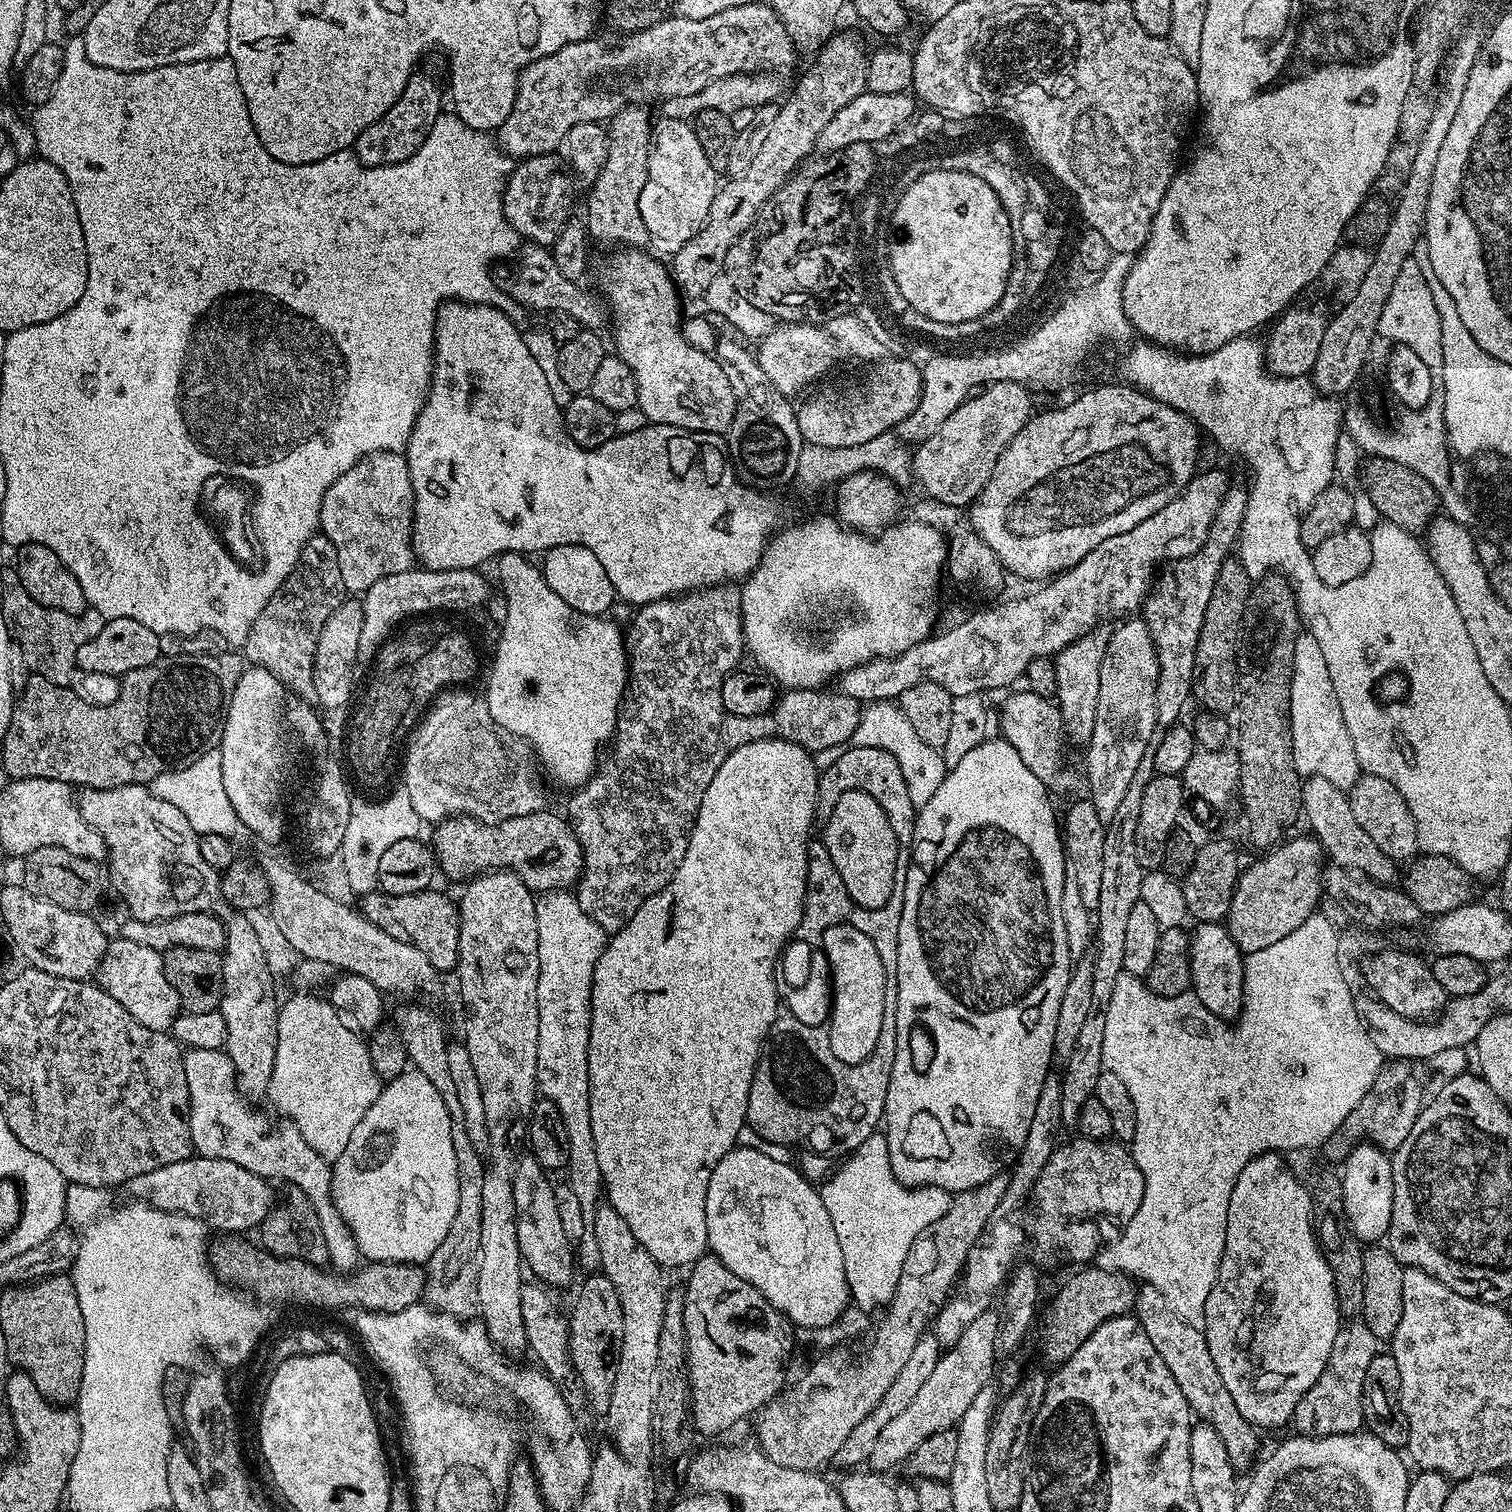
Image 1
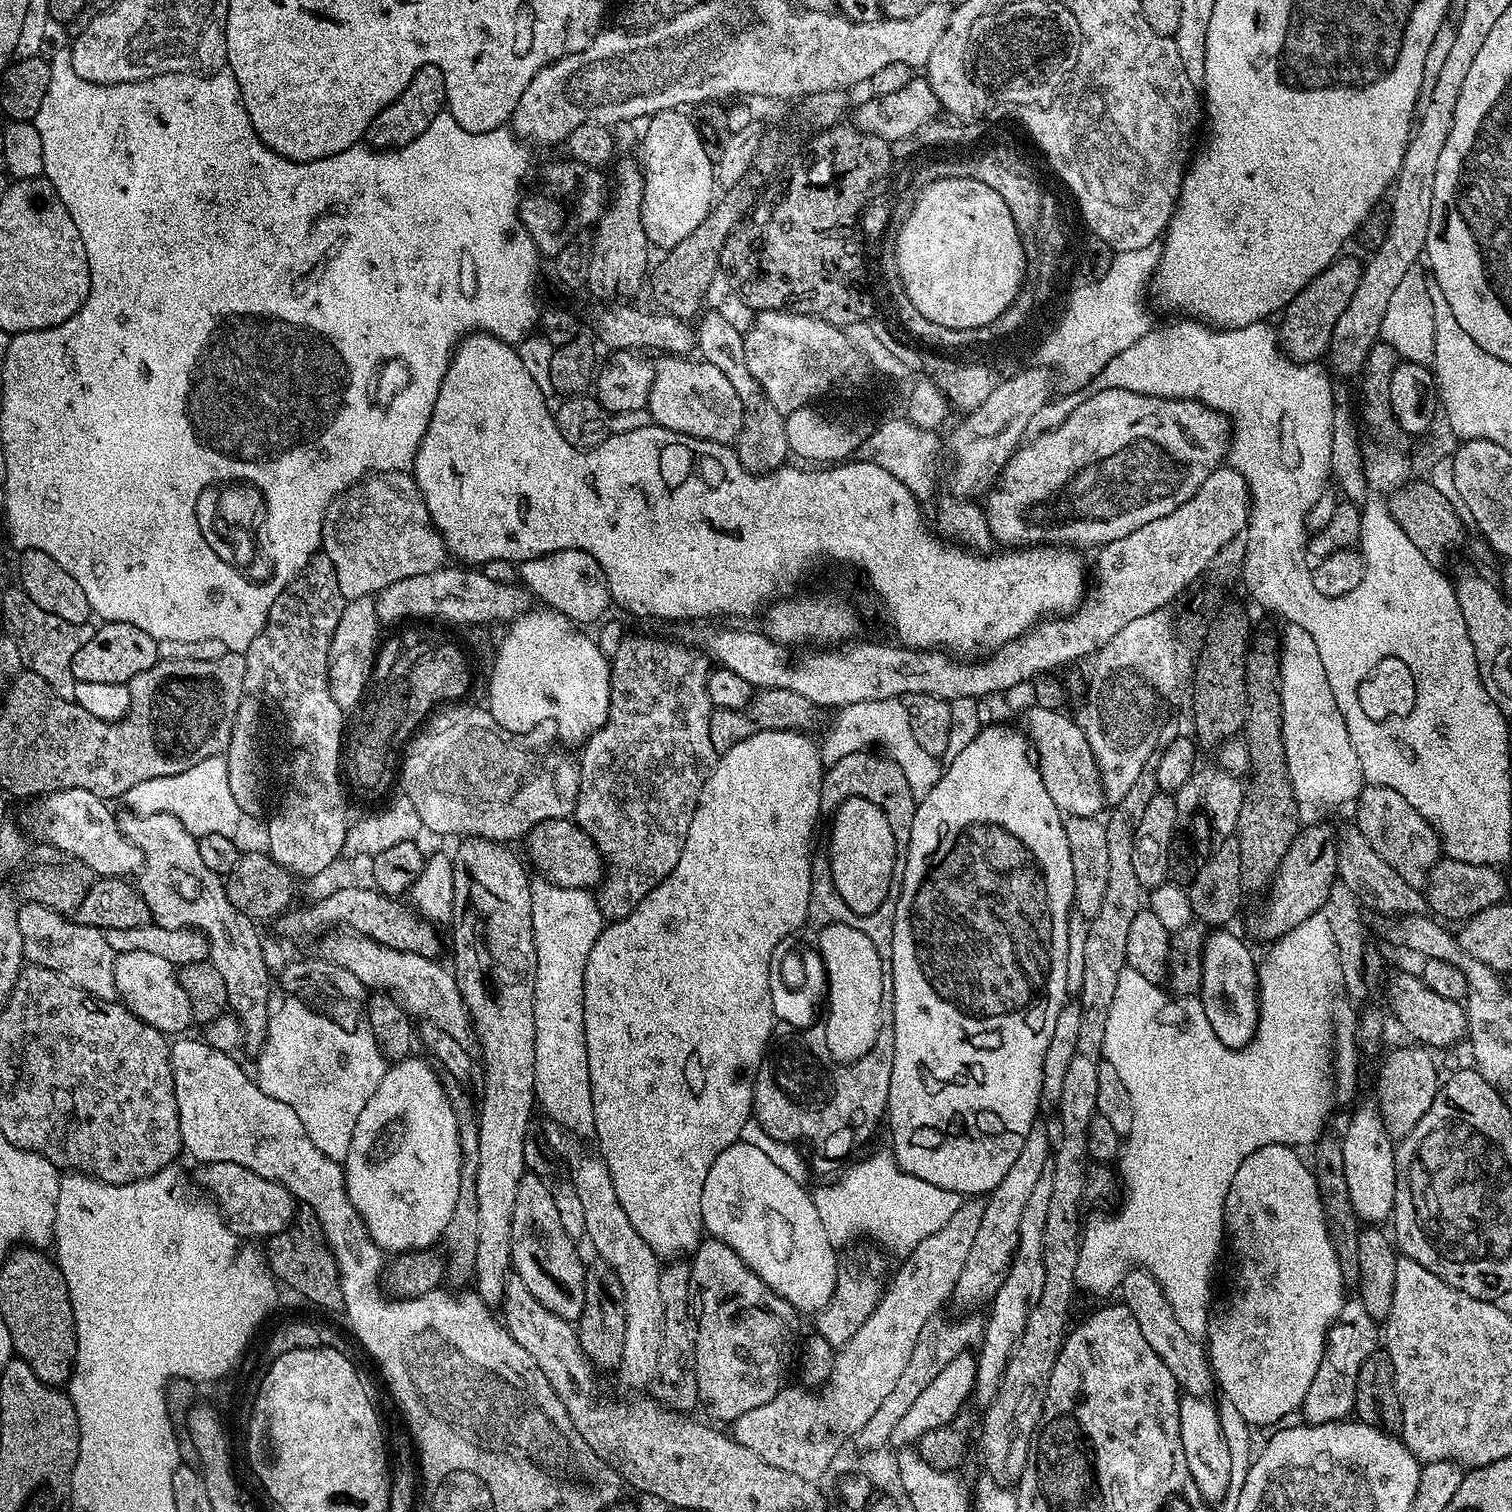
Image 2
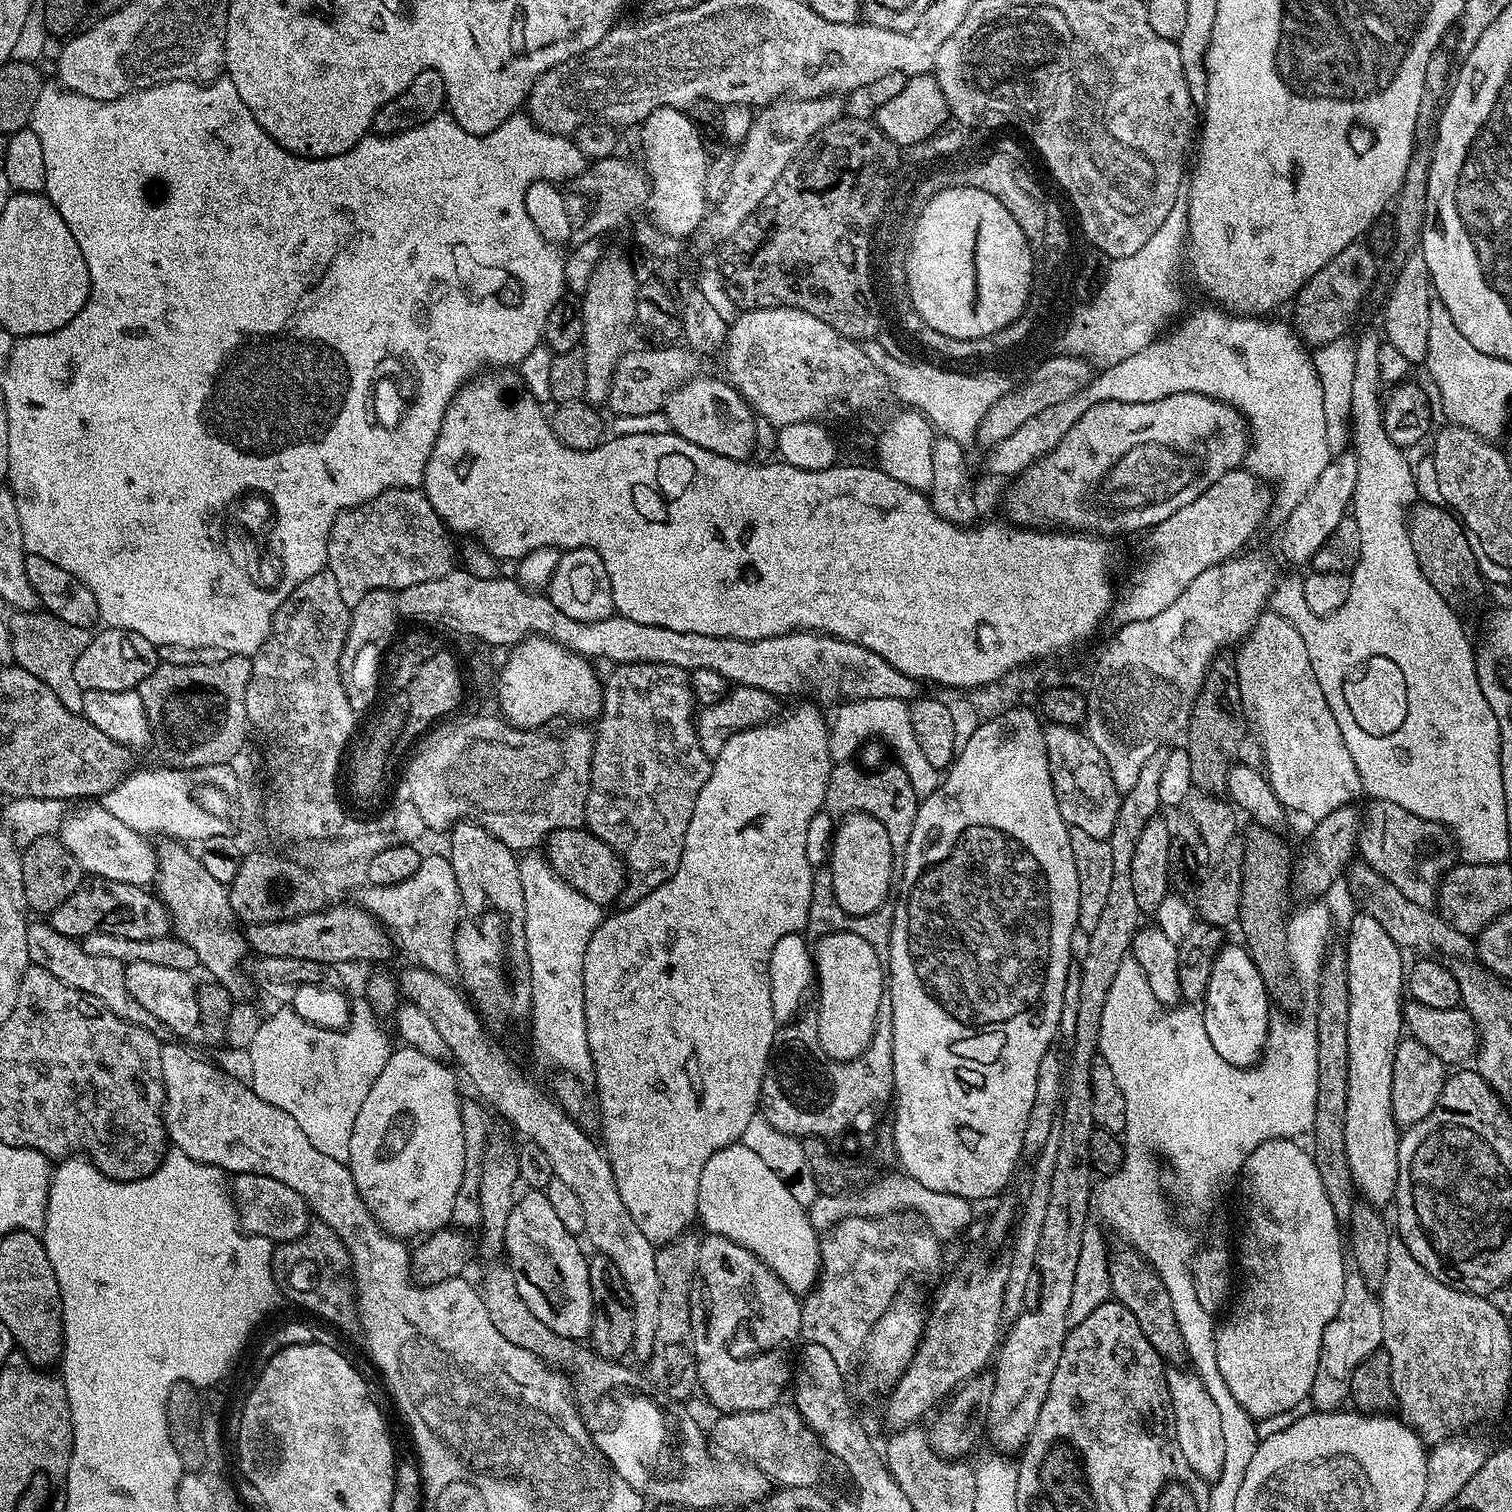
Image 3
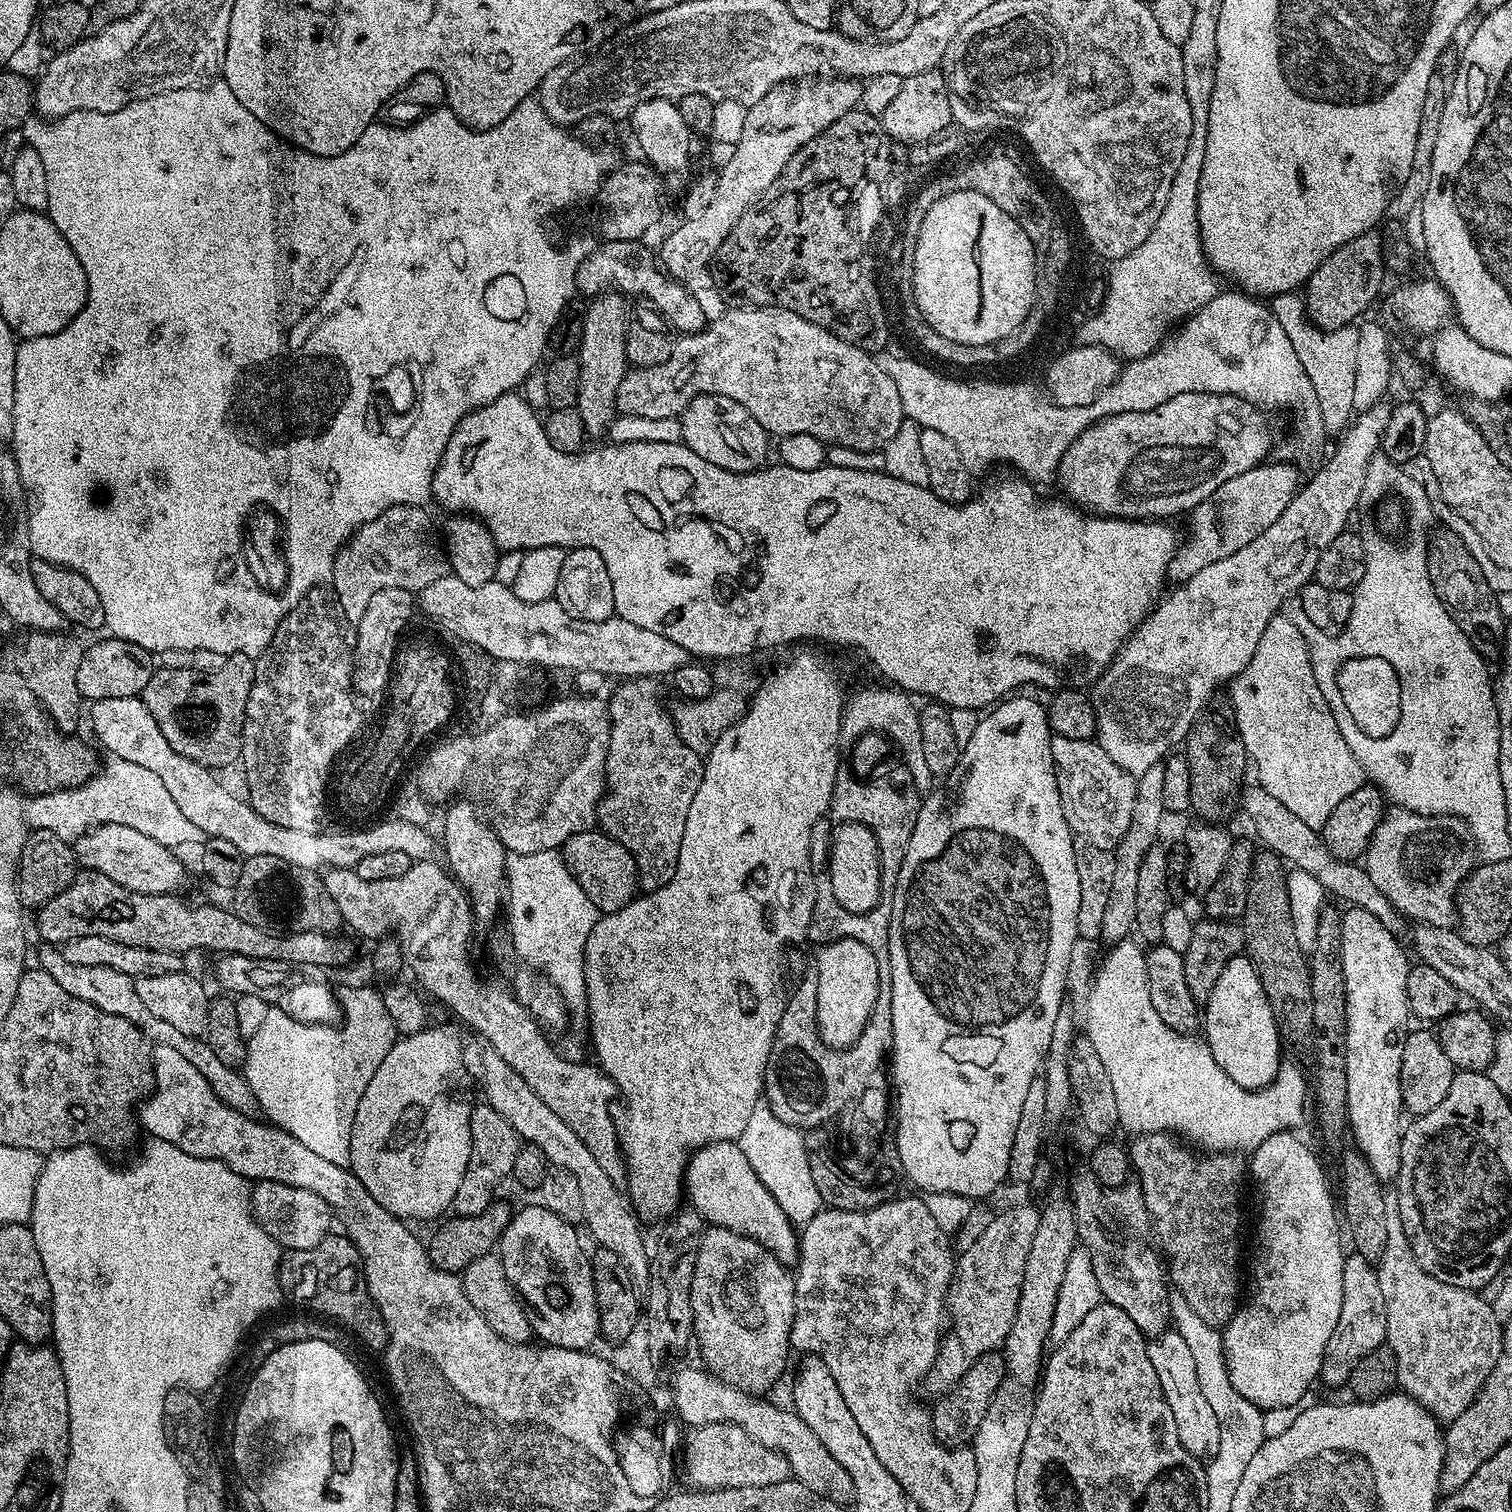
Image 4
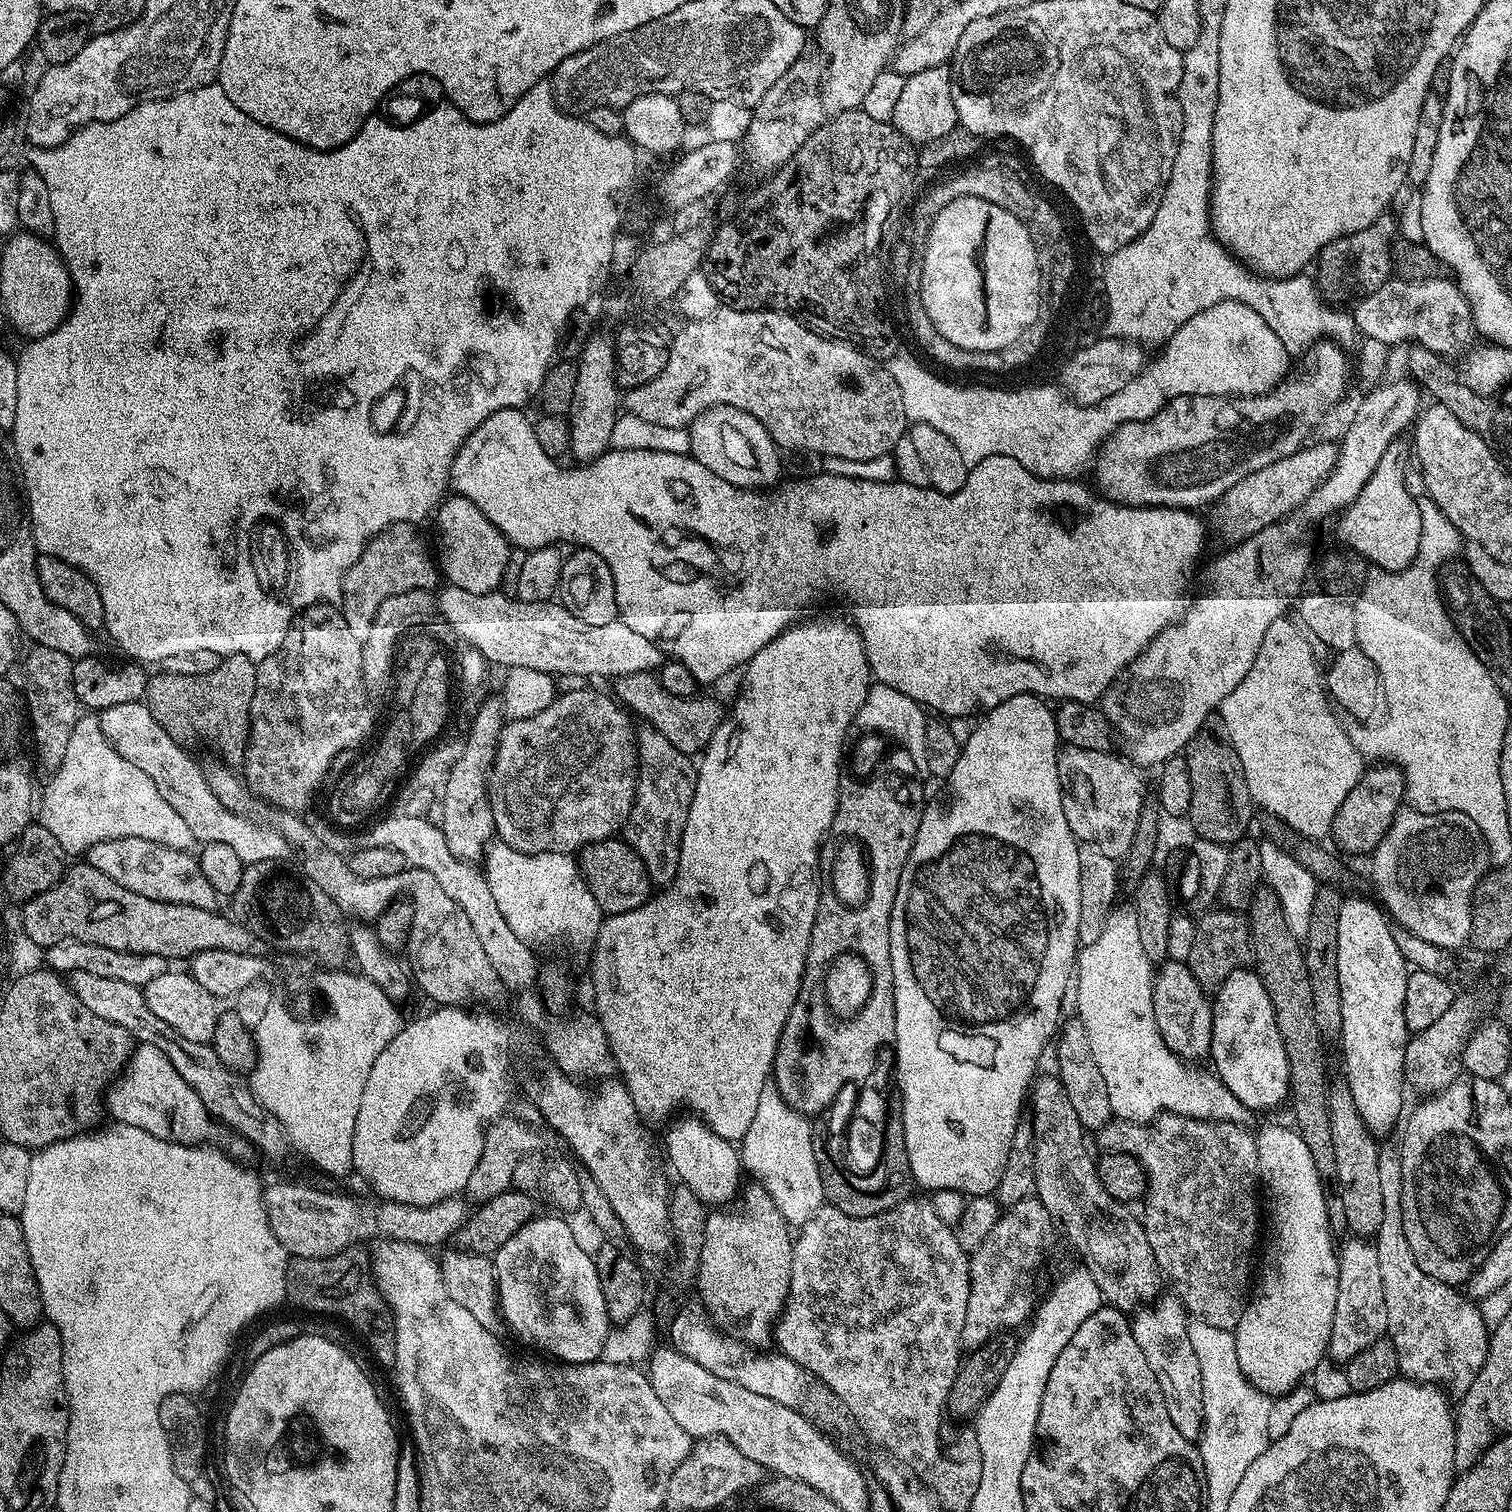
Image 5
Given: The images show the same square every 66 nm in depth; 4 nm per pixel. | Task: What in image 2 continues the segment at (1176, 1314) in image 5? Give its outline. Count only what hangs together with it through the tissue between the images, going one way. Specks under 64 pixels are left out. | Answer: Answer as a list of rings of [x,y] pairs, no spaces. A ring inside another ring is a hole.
[[[1203,1396],[1180,1397],[1180,1433],[1182,1434],[1182,1451],[1186,1453],[1186,1466],[1190,1466],[1190,1475],[1198,1486],[1205,1504],[1219,1505],[1226,1498],[1230,1486],[1230,1449],[1226,1447],[1226,1434],[1222,1434],[1222,1422],[1215,1403]]]

